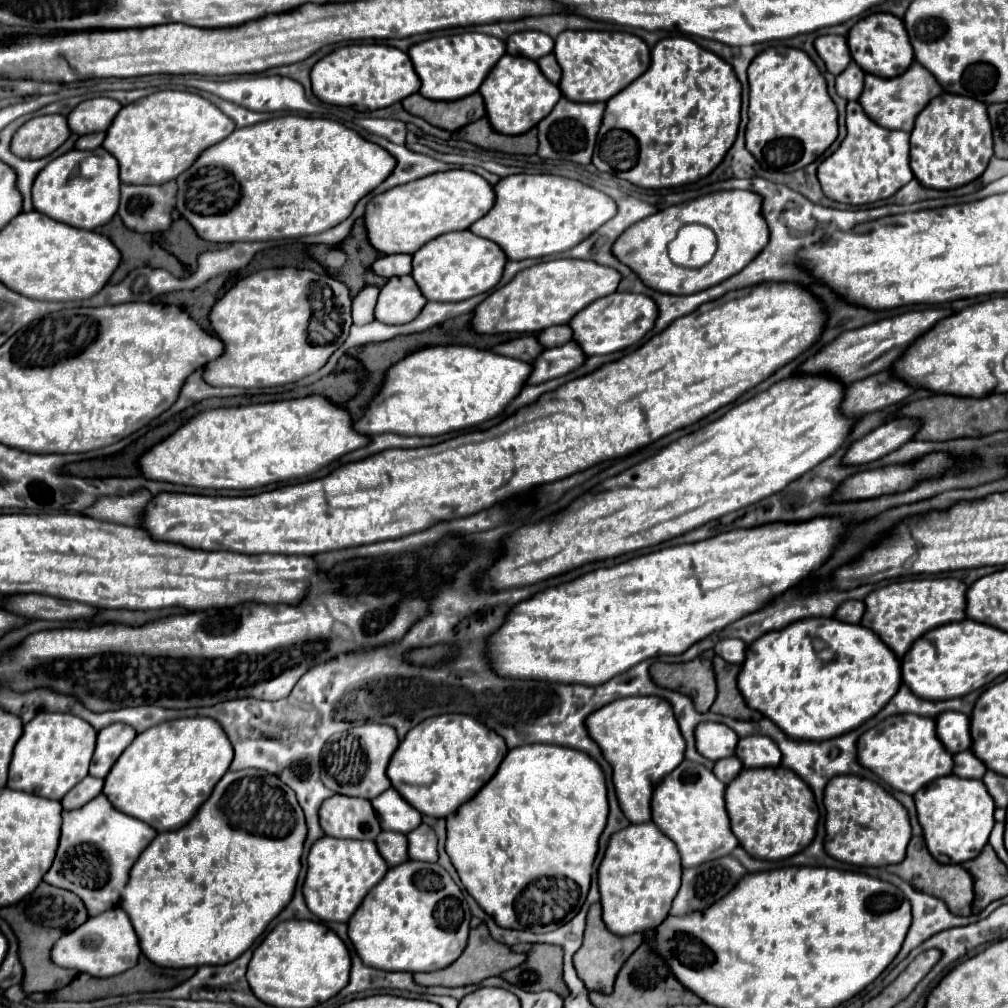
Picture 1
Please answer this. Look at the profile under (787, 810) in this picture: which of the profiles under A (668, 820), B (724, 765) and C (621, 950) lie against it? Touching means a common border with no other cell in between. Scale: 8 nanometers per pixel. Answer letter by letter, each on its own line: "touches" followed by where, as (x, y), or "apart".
A: touches (728, 816)
B: touches (735, 776)
C: apart

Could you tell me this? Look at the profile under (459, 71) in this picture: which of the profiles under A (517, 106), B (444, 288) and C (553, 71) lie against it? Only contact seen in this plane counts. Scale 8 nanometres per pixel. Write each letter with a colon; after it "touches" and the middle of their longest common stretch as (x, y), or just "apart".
A: touches (491, 69)
B: apart
C: apart

